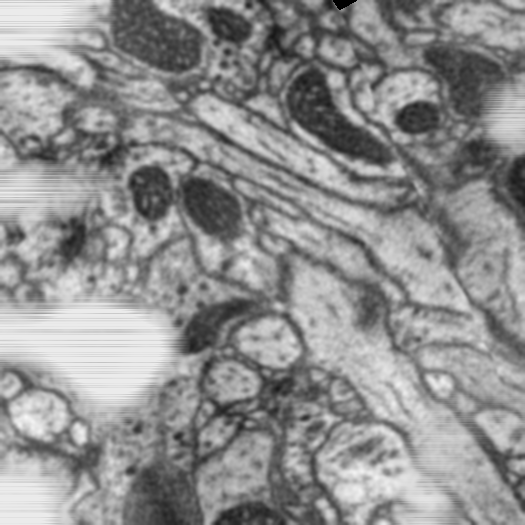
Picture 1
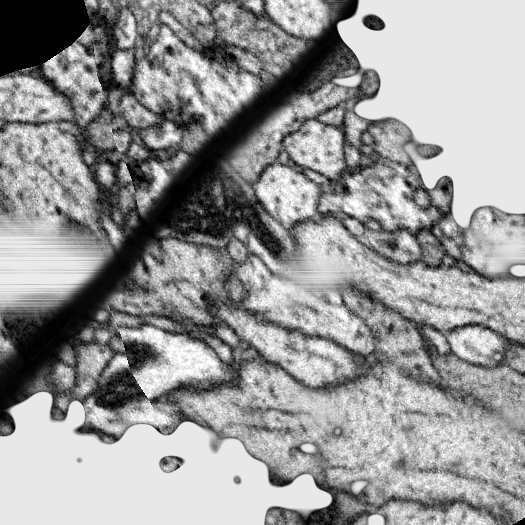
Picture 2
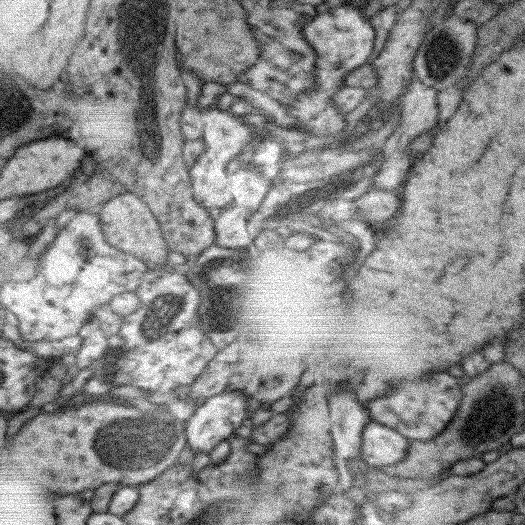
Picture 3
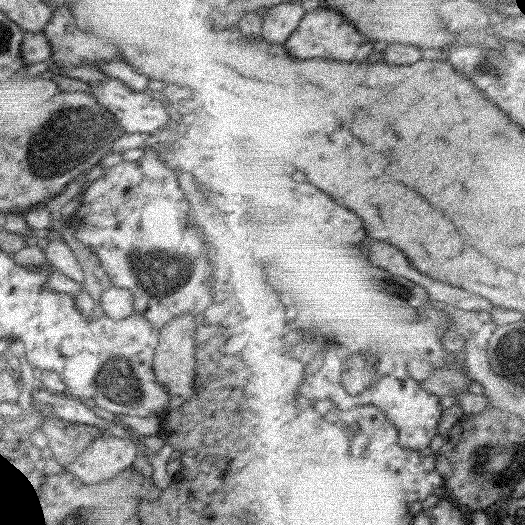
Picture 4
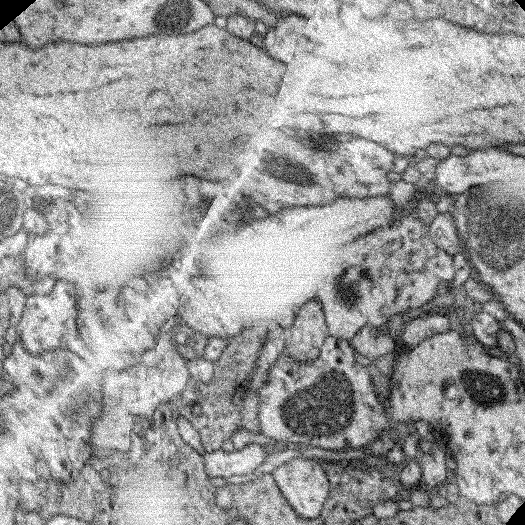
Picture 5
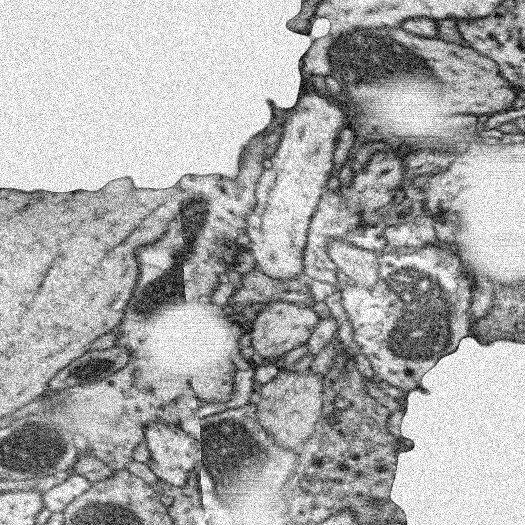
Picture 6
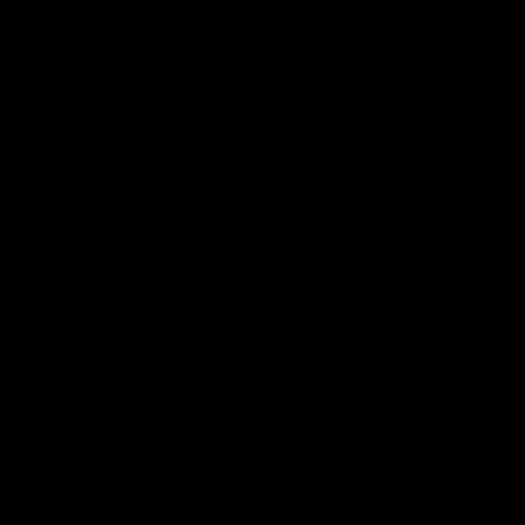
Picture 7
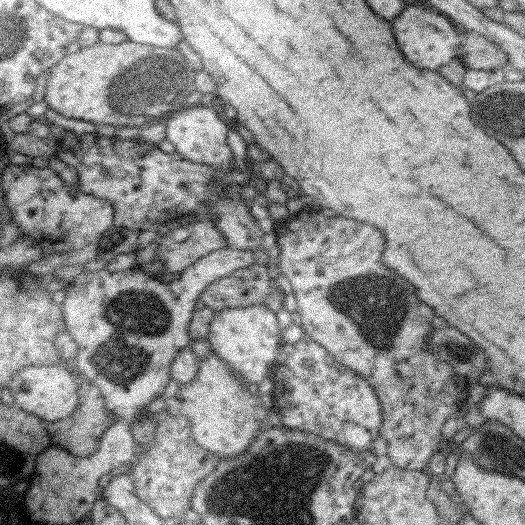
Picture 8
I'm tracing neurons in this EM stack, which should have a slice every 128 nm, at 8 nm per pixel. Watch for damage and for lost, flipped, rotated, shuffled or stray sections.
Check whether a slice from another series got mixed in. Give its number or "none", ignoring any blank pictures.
none

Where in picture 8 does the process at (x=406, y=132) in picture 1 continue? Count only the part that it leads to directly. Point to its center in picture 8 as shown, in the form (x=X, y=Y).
(x=426, y=40)

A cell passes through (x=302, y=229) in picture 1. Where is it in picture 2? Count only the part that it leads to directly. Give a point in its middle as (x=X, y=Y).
(x=290, y=303)

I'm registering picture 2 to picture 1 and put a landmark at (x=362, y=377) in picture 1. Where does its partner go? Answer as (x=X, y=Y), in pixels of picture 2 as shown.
(x=397, y=269)

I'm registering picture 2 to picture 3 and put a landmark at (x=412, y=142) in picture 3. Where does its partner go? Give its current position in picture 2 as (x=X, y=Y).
(x=407, y=342)

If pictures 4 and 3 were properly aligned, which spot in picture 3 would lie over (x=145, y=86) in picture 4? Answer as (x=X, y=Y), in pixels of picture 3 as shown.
(x=224, y=452)

